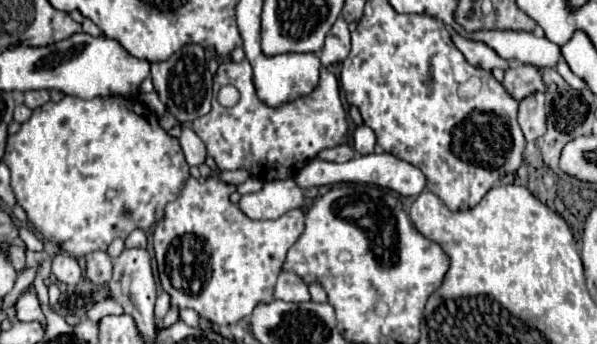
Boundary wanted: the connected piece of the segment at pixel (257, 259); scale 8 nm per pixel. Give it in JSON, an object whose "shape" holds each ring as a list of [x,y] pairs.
{"shape":[[[210,176],[204,182],[188,178],[180,196],[166,206],[164,218],[154,230],[154,250],[160,260],[160,276],[164,274],[164,256],[172,240],[194,234],[204,238],[210,272],[198,294],[176,290],[170,282],[162,282],[162,288],[172,296],[172,304],[180,308],[194,308],[202,318],[226,326],[250,316],[254,304],[274,300],[274,286],[282,270],[284,258],[290,246],[298,240],[304,228],[304,210],[294,208],[276,220],[250,220],[236,204],[230,202],[230,194],[236,192],[234,184],[222,182],[218,176]]]}

